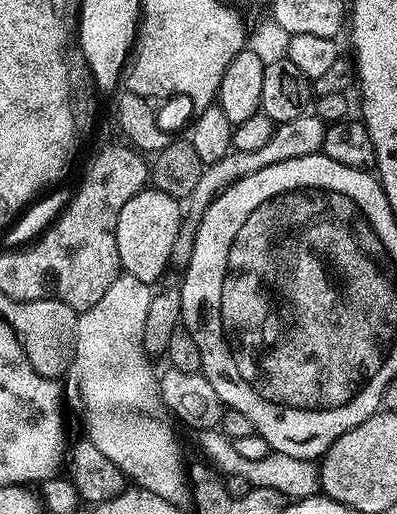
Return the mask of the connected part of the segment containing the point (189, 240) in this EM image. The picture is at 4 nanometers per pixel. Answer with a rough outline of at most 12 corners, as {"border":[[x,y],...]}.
{"border":[[325,121],[277,124],[259,150],[207,165],[183,205],[172,264],[187,268],[206,210],[234,182],[317,155]]}

